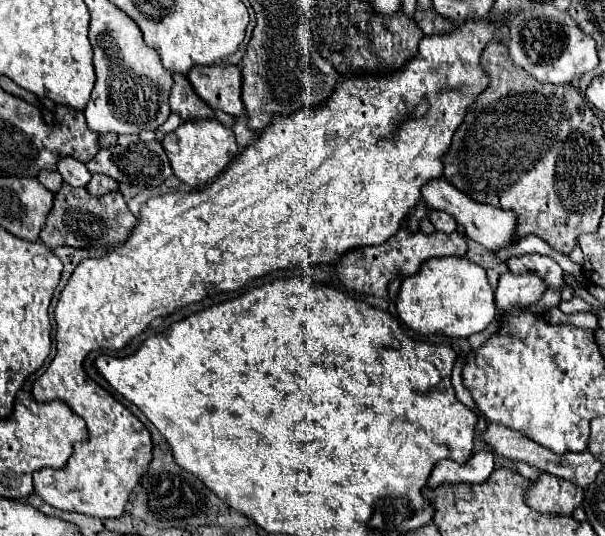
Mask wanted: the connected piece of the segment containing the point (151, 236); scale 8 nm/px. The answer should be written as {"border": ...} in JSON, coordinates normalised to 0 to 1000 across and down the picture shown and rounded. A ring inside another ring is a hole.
{"border":[[[808,34],[798,37],[775,37],[769,41],[762,52],[752,52],[745,63],[739,67],[702,67],[696,75],[693,86],[693,101],[669,119],[669,127],[663,127],[656,138],[643,138],[643,142],[590,142],[590,146],[577,146],[574,153],[560,153],[550,179],[540,187],[537,198],[524,201],[521,209],[491,209],[484,216],[455,216],[448,235],[441,235],[431,254],[425,257],[425,265],[415,265],[398,291],[392,295],[392,302],[385,302],[379,310],[375,321],[369,321],[355,340],[349,340],[342,351],[326,354],[326,358],[276,358],[266,366],[256,366],[250,373],[243,373],[233,388],[230,399],[230,414],[217,433],[217,444],[190,463],[180,466],[170,481],[160,485],[137,485],[131,489],[131,496],[124,500],[124,507],[114,519],[114,530],[104,537],[94,575],[91,575],[91,597],[94,597],[94,616],[91,616],[91,634],[94,634],[94,660],[88,668],[88,675],[81,679],[81,687],[71,694],[71,701],[64,701],[55,713],[55,739],[61,750],[84,750],[84,746],[101,746],[107,750],[127,776],[134,776],[144,791],[144,806],[147,806],[147,821],[134,825],[131,832],[121,836],[121,847],[114,854],[114,862],[107,866],[107,873],[101,877],[84,877],[84,873],[71,873],[61,877],[55,884],[55,903],[58,903],[58,922],[84,940],[88,948],[98,951],[111,951],[111,955],[131,955],[131,959],[144,959],[144,963],[157,963],[157,966],[197,966],[203,959],[207,937],[217,922],[217,914],[226,907],[226,899],[233,896],[236,881],[243,877],[246,862],[250,862],[250,813],[246,802],[236,795],[236,787],[226,784],[226,776],[220,776],[213,769],[213,761],[207,761],[200,750],[193,750],[174,724],[167,724],[164,716],[157,716],[147,701],[134,701],[134,679],[140,672],[140,664],[150,653],[164,653],[164,649],[203,649],[213,634],[220,634],[223,627],[236,623],[250,597],[260,590],[279,590],[293,571],[306,571],[326,560],[336,560],[345,549],[362,549],[362,545],[379,545],[379,541],[395,541],[402,530],[408,530],[418,519],[428,519],[441,507],[451,504],[464,504],[479,494],[531,494],[544,493],[550,485],[557,485],[567,470],[587,463],[587,459],[620,459],[620,455],[633,455],[643,440],[650,440],[660,425],[666,407],[686,388],[686,381],[696,373],[696,347],[702,340],[709,340],[712,332],[726,332],[732,325],[732,306],[729,306],[729,291],[739,284],[739,276],[745,272],[745,257],[749,246],[755,243],[755,235],[765,228],[769,205],[772,198],[785,187],[785,179],[805,160],[805,142],[802,134],[795,134],[792,127],[792,101],[795,93],[815,75],[828,75],[828,60],[825,49],[818,49],[815,41],[808,41]],[[699,183],[709,187],[712,205],[706,216],[699,220],[679,220],[679,205],[683,198],[689,198]]]}

